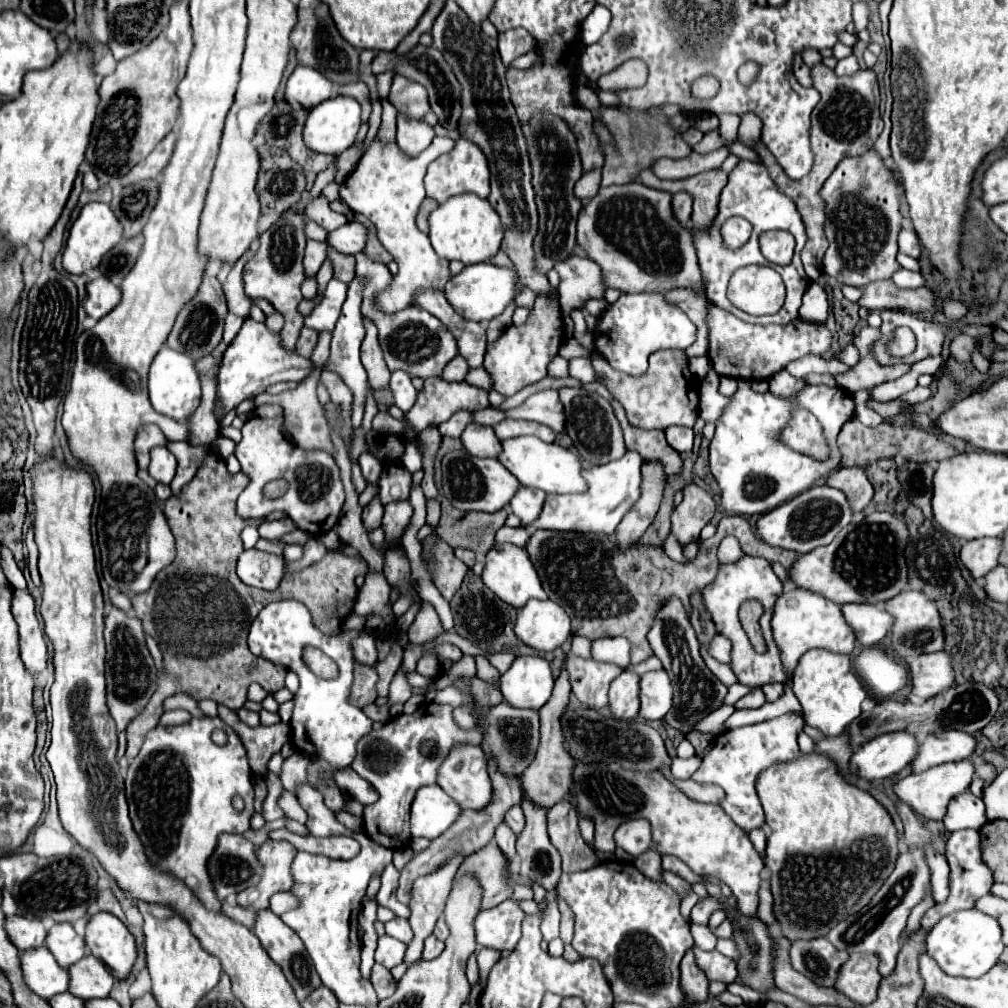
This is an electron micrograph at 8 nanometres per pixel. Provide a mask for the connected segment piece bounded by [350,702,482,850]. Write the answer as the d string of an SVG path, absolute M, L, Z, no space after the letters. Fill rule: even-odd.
M422 704L414 714L400 714L388 720L382 728L370 730L358 740L358 756L350 764L364 780L368 780L380 798L364 806L364 832L384 848L404 848L410 844L410 804L418 788L436 784L438 768L450 754L454 744L480 744L482 736L474 728L470 732L456 726L452 718L452 706L448 704Z

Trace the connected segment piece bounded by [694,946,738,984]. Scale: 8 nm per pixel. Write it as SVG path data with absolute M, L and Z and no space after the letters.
M694 946L694 956L698 966L704 970L704 974L708 976L708 980L722 980L726 984L734 982L738 972L736 972L736 964L732 958L712 950L712 952L704 952L700 948Z

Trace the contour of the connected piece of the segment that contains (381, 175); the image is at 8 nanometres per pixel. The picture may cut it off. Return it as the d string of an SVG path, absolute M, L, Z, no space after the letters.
M436 136L432 144L418 156L408 158L400 152L396 144L380 144L376 138L372 146L366 150L366 154L360 158L356 170L346 178L346 182L340 188L340 198L354 210L364 214L378 232L378 240L382 246L392 254L392 258L398 262L398 278L394 276L388 290L378 294L378 308L382 312L396 312L410 304L414 304L414 292L418 288L444 288L444 284L450 280L448 272L448 260L438 258L434 252L428 234L420 232L416 226L416 214L426 198L424 192L424 176L428 170L428 164L434 162L440 154L450 152L454 148L454 140Z

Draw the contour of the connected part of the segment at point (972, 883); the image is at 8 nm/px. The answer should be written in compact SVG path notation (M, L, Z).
M958 830L958 832L952 832L950 834L950 840L946 844L946 858L950 862L950 896L944 904L936 904L932 906L920 926L924 928L932 928L942 916L948 916L948 912L954 912L954 910L966 910L966 908L972 908L974 902L988 894L990 892L990 886L992 886L992 872L990 868L982 862L982 856L980 856L980 836L978 836L978 830Z

